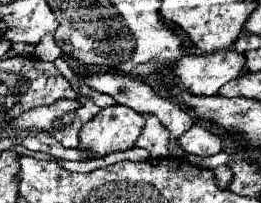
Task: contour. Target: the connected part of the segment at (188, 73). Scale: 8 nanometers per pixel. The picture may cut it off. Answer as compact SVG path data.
M221 50L213 54L189 54L173 66L175 82L199 96L217 94L221 86L241 76L245 56L235 50Z

